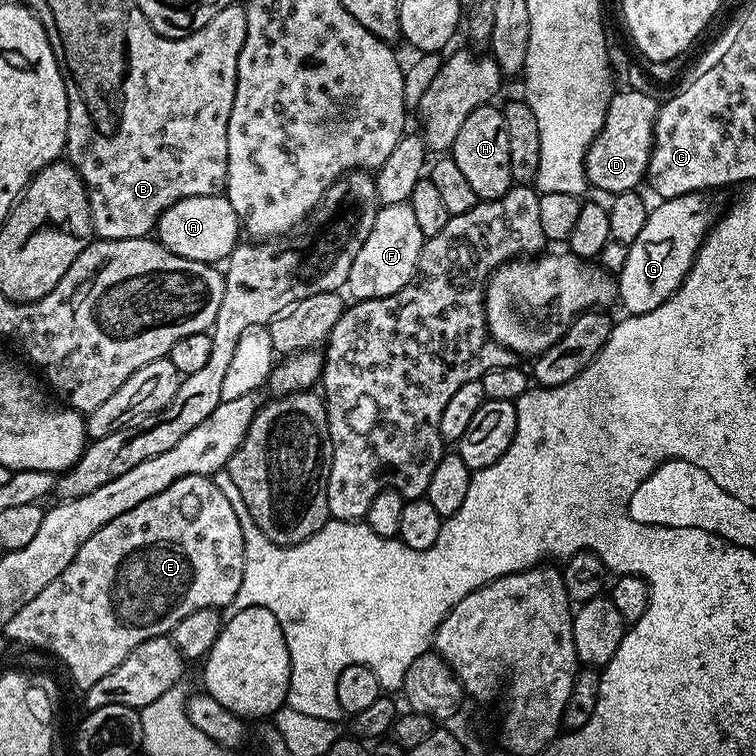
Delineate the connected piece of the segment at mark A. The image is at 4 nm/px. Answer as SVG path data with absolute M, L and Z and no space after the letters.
M217 194L182 198L174 202L174 206L161 214L154 229L154 236L163 248L182 258L216 266L227 261L236 245L241 243L242 229L238 214L234 214L234 206L230 206L227 195Z

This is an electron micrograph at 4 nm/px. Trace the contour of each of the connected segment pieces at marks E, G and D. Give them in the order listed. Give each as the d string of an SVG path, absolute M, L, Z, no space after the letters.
M152 540L144 542L132 550L128 550L116 564L110 586L108 586L108 604L114 620L126 630L146 630L150 626L156 626L164 618L172 616L178 608L184 608L184 600L188 598L188 592L192 590L196 580L196 568L194 558L186 550L184 542L178 540Z
M691 192L660 200L649 211L646 226L638 238L628 245L625 266L618 274L618 300L624 303L624 312L639 314L649 312L666 302L680 288L696 257L700 243L704 241L714 223L714 215L708 209L707 195Z
M632 88L629 92L613 91L608 98L606 118L584 155L584 179L600 192L615 194L639 189L648 173L652 157L652 139L660 104L648 92Z

